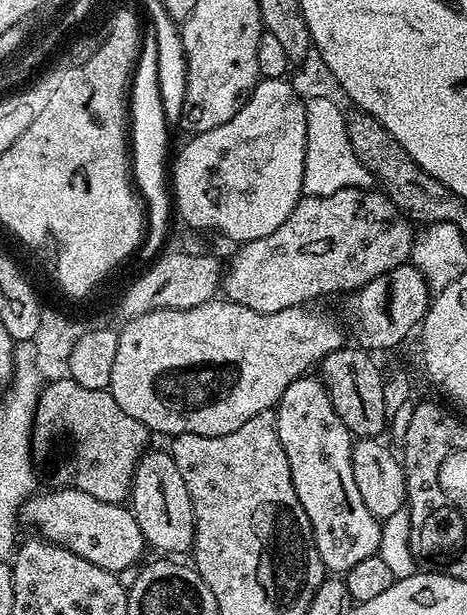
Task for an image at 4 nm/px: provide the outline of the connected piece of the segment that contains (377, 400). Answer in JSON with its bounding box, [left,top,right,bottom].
[320,346,388,438]

